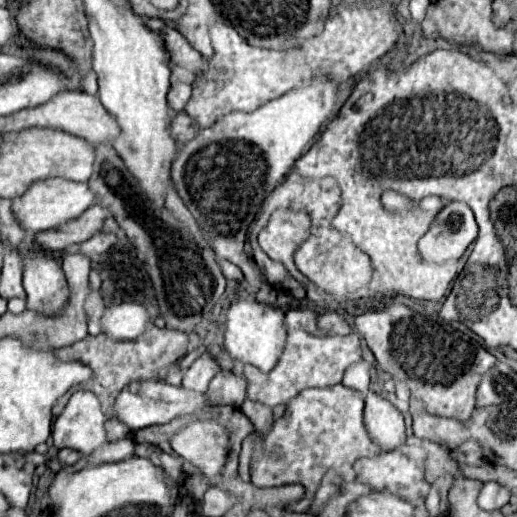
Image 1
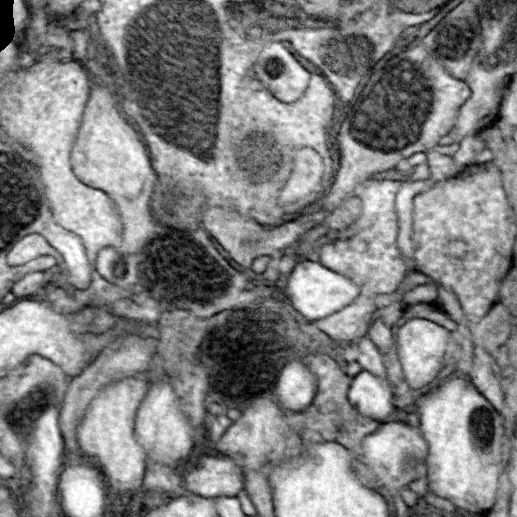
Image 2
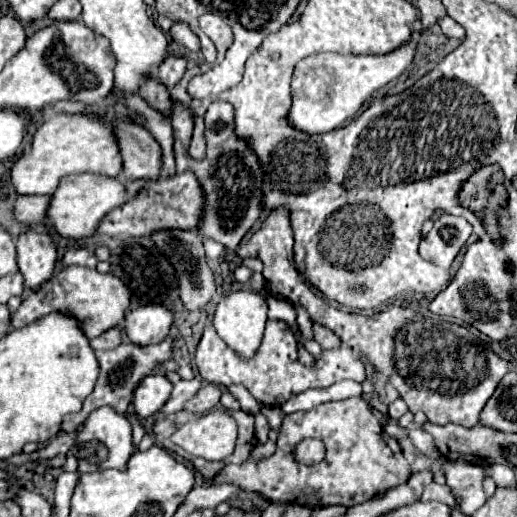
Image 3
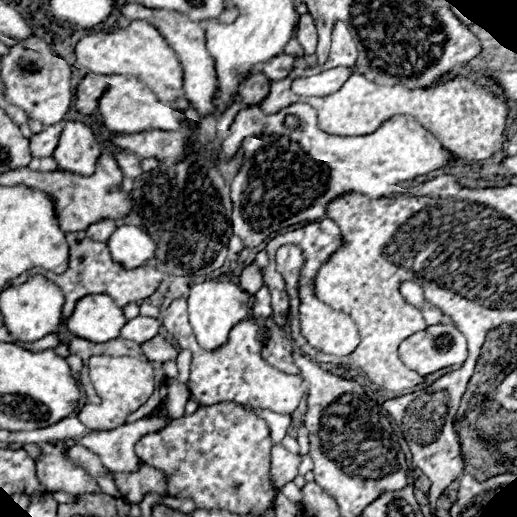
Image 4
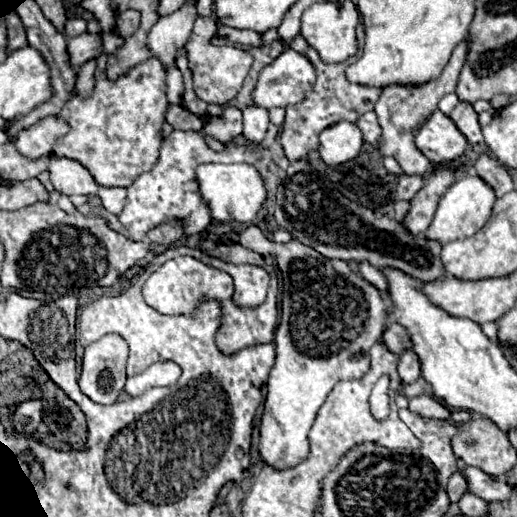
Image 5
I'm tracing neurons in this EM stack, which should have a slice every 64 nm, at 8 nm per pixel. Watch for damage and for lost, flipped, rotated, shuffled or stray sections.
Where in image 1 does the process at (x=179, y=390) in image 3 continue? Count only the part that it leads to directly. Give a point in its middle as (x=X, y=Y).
(x=198, y=377)

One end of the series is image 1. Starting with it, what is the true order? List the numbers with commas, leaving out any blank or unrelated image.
1, 5, 4, 2, 3

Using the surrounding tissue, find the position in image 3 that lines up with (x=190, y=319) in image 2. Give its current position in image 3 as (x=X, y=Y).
(x=184, y=205)

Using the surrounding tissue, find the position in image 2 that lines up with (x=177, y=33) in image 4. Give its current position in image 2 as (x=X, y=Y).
(x=77, y=406)

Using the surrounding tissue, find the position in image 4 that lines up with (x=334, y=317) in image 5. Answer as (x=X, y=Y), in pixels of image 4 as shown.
(x=284, y=168)

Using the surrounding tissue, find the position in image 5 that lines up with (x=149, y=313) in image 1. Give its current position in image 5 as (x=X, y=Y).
(x=328, y=158)

